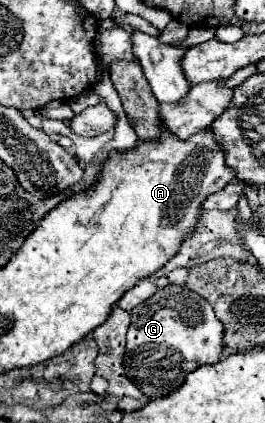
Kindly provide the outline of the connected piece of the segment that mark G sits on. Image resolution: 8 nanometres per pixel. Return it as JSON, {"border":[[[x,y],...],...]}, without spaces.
{"border":[[[166,286],[150,296],[140,308],[132,310],[124,354],[126,376],[150,400],[168,396],[180,388],[186,376],[200,364],[218,362],[222,356],[222,322],[214,316],[212,306],[188,286]]]}

